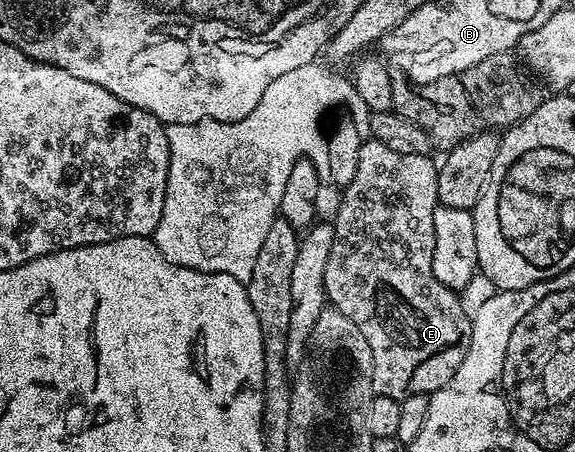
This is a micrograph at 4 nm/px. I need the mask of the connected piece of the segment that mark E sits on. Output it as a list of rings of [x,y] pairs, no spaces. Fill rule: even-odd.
[[[374,138],[364,139],[361,150],[357,154],[357,174],[353,174],[353,182],[349,182],[347,187],[342,189],[341,196],[343,201],[339,204],[339,209],[335,212],[333,223],[335,233],[333,234],[333,250],[329,250],[329,263],[325,265],[325,290],[330,307],[341,310],[341,314],[345,314],[345,318],[349,318],[349,322],[353,322],[357,326],[357,330],[361,330],[361,334],[365,334],[365,342],[369,342],[369,350],[373,354],[373,390],[376,396],[384,396],[385,398],[393,398],[394,400],[404,400],[410,396],[426,396],[444,388],[453,378],[453,374],[457,374],[457,366],[461,366],[461,362],[465,362],[465,354],[469,350],[469,342],[471,341],[471,321],[472,317],[465,314],[465,310],[459,301],[459,292],[456,289],[445,286],[441,282],[437,282],[437,274],[433,274],[433,246],[435,245],[435,231],[433,230],[433,214],[436,208],[440,207],[439,195],[437,194],[437,174],[439,173],[436,161],[431,161],[430,155],[421,154],[399,154],[394,150],[383,145],[381,141]]]

